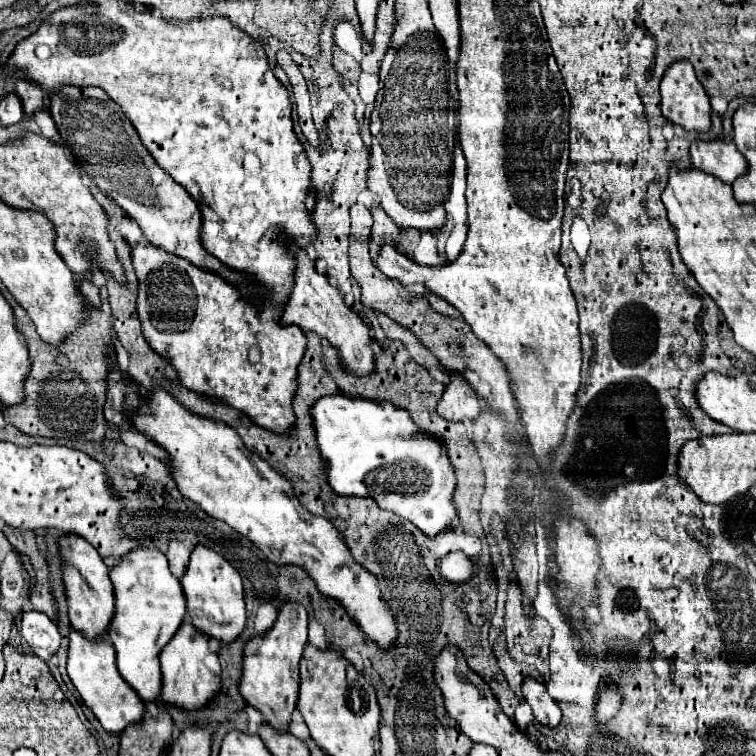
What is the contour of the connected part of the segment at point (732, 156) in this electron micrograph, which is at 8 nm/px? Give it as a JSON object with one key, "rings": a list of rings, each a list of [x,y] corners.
{"rings":[[[727,139],[693,141],[691,159],[693,159],[693,167],[711,173],[725,183],[733,183],[747,169],[745,157],[739,153],[735,143]]]}

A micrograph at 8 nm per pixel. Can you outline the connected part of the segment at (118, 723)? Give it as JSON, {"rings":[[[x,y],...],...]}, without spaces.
{"rings":[[[77,631],[69,633],[71,645],[69,645],[69,661],[67,661],[67,673],[79,691],[83,703],[91,709],[91,713],[99,719],[103,729],[111,735],[121,735],[127,725],[139,723],[145,715],[145,703],[141,697],[125,683],[125,679],[119,675],[115,665],[115,649],[107,639],[99,641],[85,641]]]}

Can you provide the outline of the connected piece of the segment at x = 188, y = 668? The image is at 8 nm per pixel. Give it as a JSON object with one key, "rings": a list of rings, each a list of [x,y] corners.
{"rings":[[[183,623],[181,631],[165,645],[165,651],[161,653],[161,671],[165,675],[161,691],[165,707],[173,705],[181,711],[199,711],[221,691],[219,659],[209,649],[209,637],[199,633],[191,623]]]}

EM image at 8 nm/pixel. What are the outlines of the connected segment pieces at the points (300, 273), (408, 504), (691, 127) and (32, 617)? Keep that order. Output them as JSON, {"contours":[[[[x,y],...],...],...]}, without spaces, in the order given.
{"contours":[[[[291,243],[289,251],[295,255],[297,267],[295,267],[293,291],[281,313],[281,325],[297,325],[303,331],[315,331],[317,335],[323,335],[325,339],[329,339],[329,343],[333,347],[339,349],[341,363],[345,365],[347,371],[351,371],[355,375],[373,373],[373,363],[375,363],[375,355],[371,351],[373,339],[371,339],[369,327],[363,323],[361,315],[345,305],[343,295],[335,287],[329,285],[325,275],[315,271],[315,263],[307,257],[305,249]]],[[[343,393],[321,397],[311,409],[317,433],[317,445],[325,459],[325,471],[329,485],[337,495],[357,495],[371,497],[375,503],[385,509],[401,515],[421,529],[427,537],[439,535],[443,529],[453,525],[457,507],[453,503],[453,493],[457,487],[457,477],[453,465],[441,445],[433,435],[427,435],[417,429],[409,411],[395,407],[391,401],[369,401],[361,397],[349,397]]],[[[683,59],[683,61],[675,61],[667,67],[661,85],[661,111],[663,117],[675,125],[681,125],[685,131],[709,131],[711,127],[711,105],[709,105],[709,97],[703,89],[703,85],[699,83],[695,69],[691,65],[691,61]]],[[[27,611],[21,619],[21,633],[31,647],[31,651],[47,661],[53,653],[59,649],[61,635],[57,631],[57,625],[41,611]]]]}

